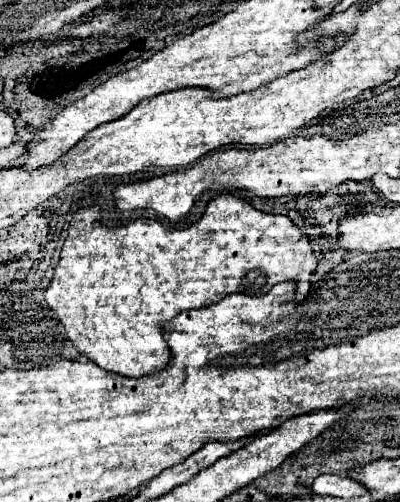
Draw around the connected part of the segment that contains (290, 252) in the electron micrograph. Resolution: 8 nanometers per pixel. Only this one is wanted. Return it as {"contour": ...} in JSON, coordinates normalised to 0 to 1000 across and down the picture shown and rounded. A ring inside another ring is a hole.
{"contour":[[[588,388],[533,392],[508,432],[463,456],[418,456],[400,442],[365,434],[323,440],[303,452],[268,452],[253,444],[248,412],[228,408],[203,412],[183,428],[153,496],[153,520],[113,580],[113,596],[143,624],[193,699],[213,703],[263,739],[313,751],[358,751],[423,723],[428,699],[413,687],[403,651],[458,616],[503,616],[578,584],[653,588],[688,564],[723,556],[748,560],[735,596],[745,608],[773,584],[788,532],[793,516],[768,468],[738,452],[723,432],[643,420],[633,408]]]}

